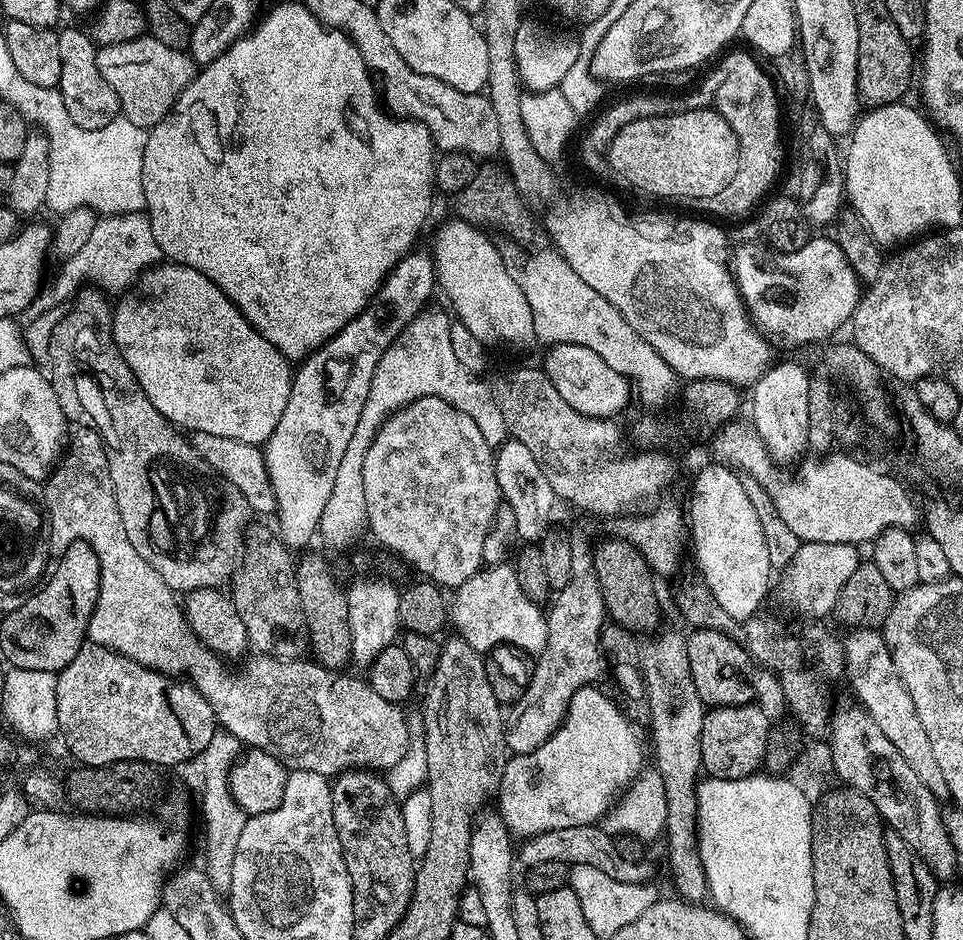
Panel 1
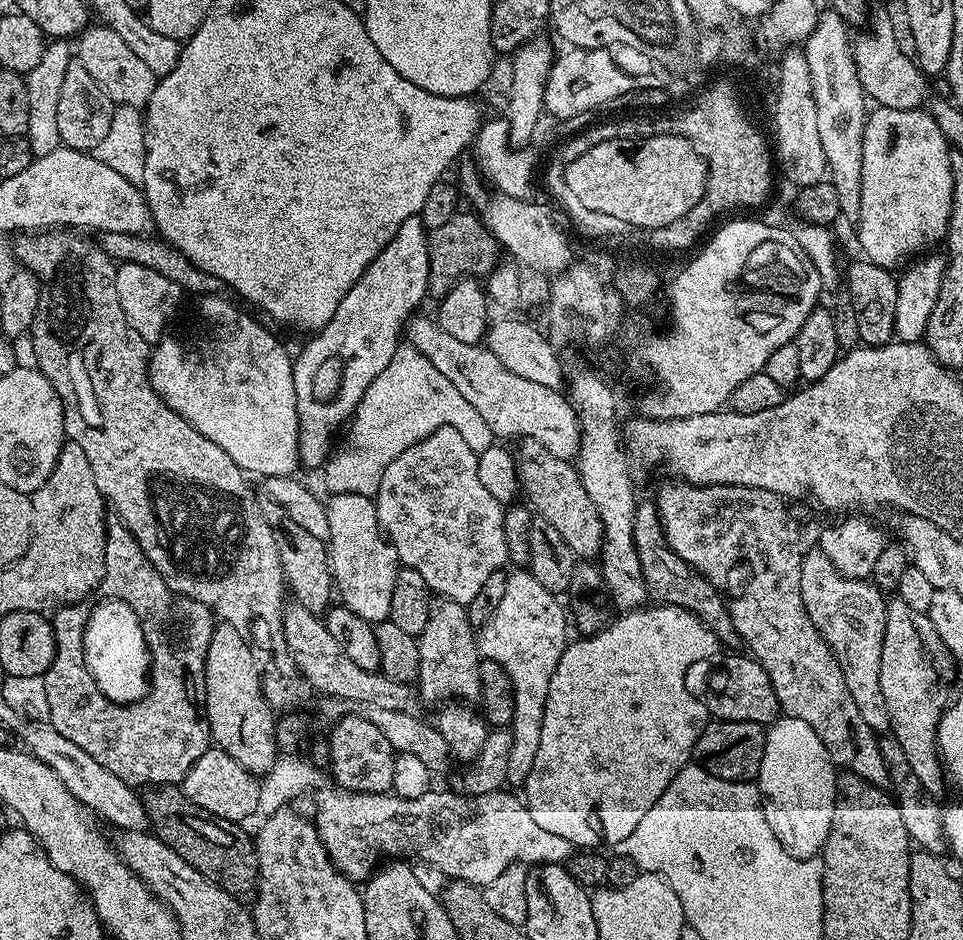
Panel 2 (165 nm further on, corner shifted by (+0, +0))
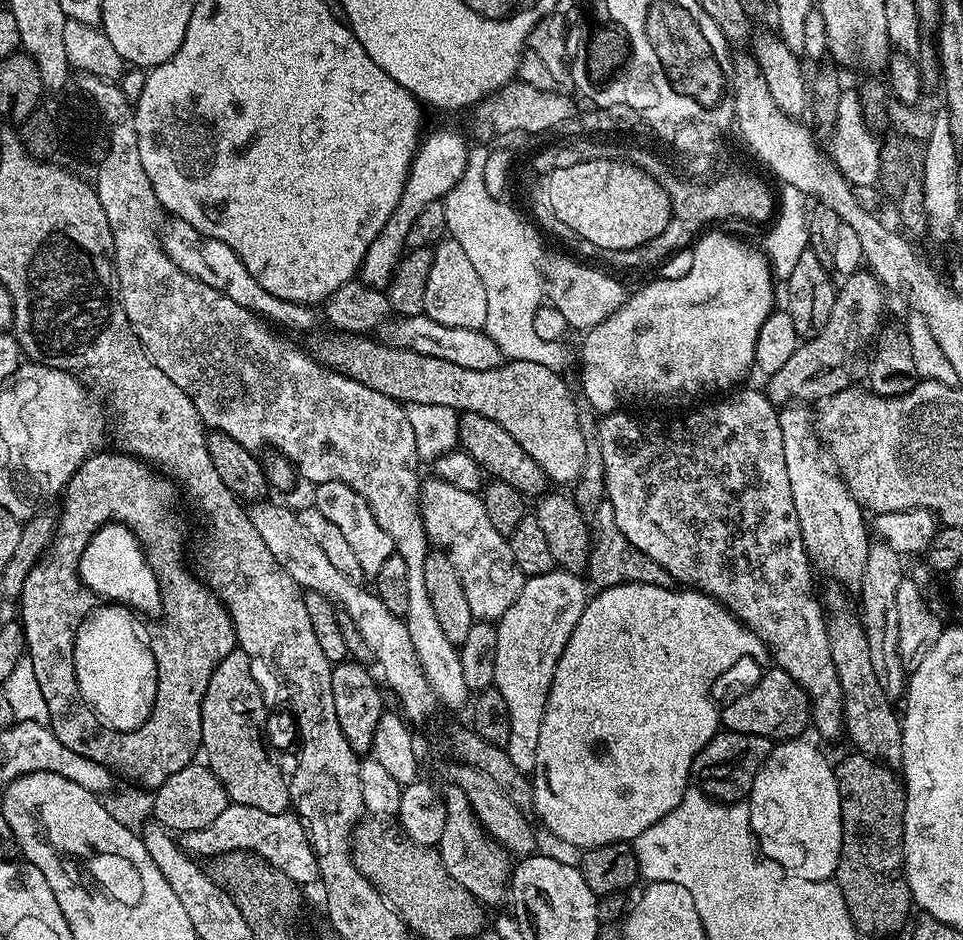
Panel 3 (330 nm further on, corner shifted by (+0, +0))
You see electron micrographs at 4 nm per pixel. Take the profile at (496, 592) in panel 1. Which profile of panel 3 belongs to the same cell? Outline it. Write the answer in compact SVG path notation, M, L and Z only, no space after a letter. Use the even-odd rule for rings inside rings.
M553 570L541 576L529 576L521 587L509 609L498 619L496 633L496 657L494 658L494 686L506 698L506 710L510 710L510 738L506 749L510 762L517 767L520 774L535 773L536 751L538 750L538 734L542 730L542 718L548 705L548 691L554 678L554 670L558 666L558 658L574 630L578 626L578 618L582 618L584 605L588 603L589 593L584 593L586 584L575 572Z

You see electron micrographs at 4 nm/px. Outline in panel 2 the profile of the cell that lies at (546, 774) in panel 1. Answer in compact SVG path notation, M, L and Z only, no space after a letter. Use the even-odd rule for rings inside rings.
M657 603L656 608L648 607L641 606L632 611L625 611L607 623L600 632L592 636L576 638L573 644L571 641L565 647L562 658L558 658L558 666L550 678L550 690L546 694L546 710L542 714L542 742L538 742L538 758L534 758L534 770L530 770L526 782L522 785L522 796L530 814L534 814L534 822L538 822L538 826L550 830L550 834L558 834L566 838L580 850L596 850L599 849L599 844L614 846L630 838L630 834L634 834L634 826L642 822L646 810L650 810L650 806L658 802L666 786L670 786L676 774L693 759L698 738L702 734L704 725L710 720L705 701L695 700L688 693L688 688L684 685L684 675L687 674L691 664L696 664L699 660L708 660L715 654L718 648L715 634L695 614L686 609L663 603Z

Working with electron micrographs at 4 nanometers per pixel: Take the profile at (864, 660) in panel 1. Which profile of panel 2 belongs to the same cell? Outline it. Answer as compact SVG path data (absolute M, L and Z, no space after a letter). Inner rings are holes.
M813 550L802 556L801 593L807 616L838 658L844 674L879 675L887 608L883 591L867 579L842 575L824 552Z

